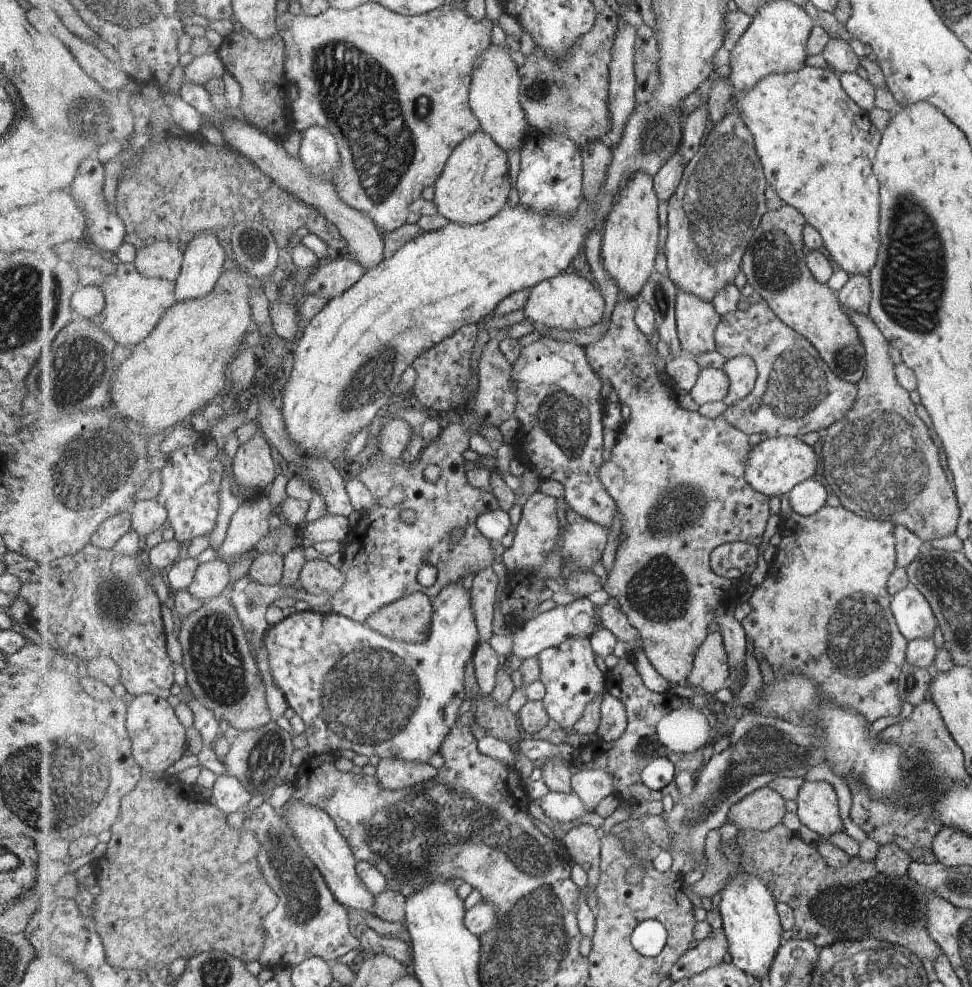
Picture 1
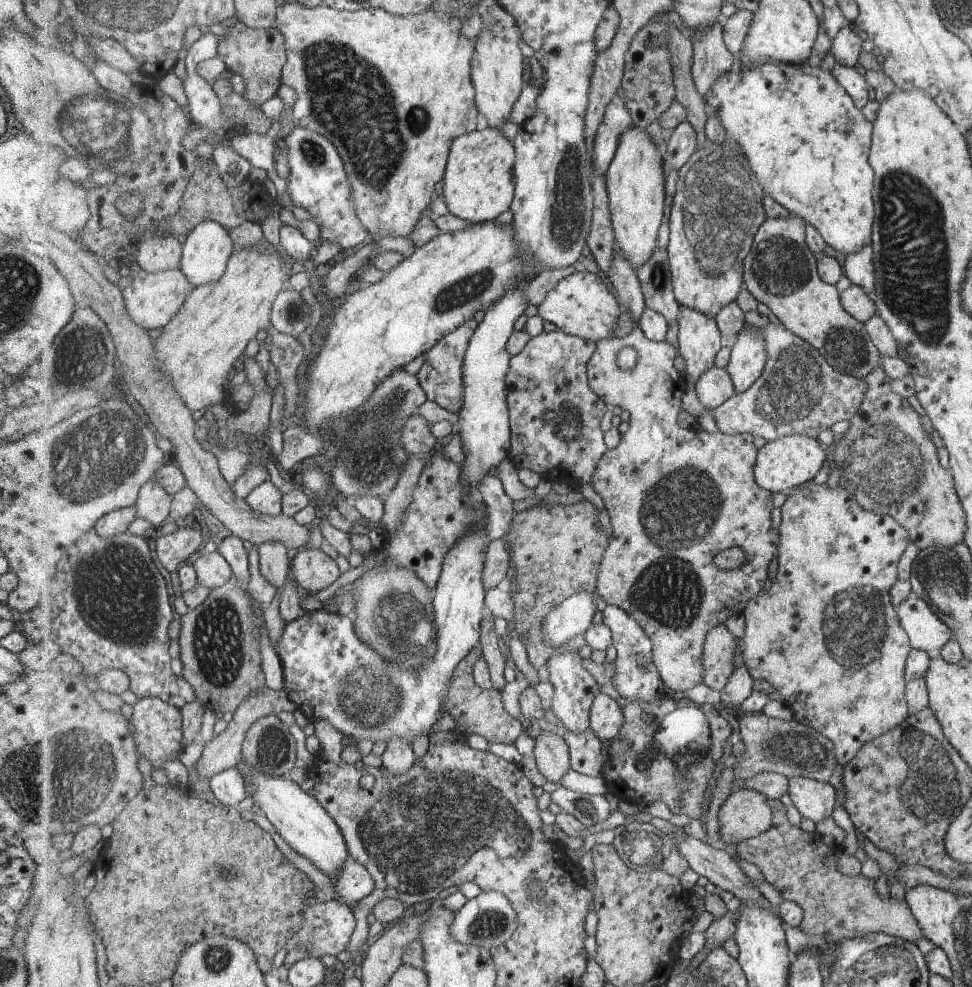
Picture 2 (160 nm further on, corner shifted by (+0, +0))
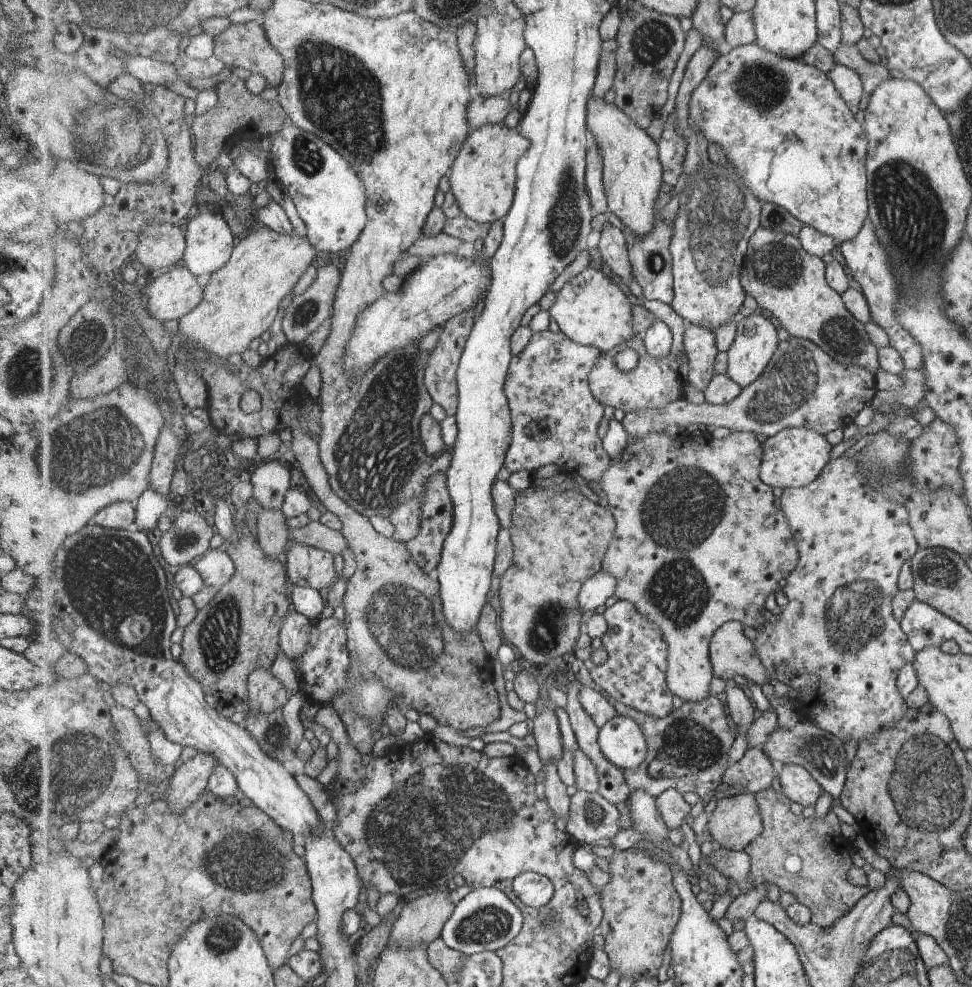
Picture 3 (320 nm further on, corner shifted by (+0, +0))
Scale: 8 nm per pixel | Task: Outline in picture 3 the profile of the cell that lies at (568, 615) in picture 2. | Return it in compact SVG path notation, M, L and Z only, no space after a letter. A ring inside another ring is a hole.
M603 570L595 574L581 589L578 602L582 611L589 612L603 606L613 594L616 594L617 585L618 578L614 574Z

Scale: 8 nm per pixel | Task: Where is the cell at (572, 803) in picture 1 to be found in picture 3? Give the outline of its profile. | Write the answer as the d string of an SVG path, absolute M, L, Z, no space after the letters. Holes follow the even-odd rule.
M577 791L572 796L566 830L587 848L597 846L599 840L609 840L608 846L614 850L614 855L623 852L614 844L615 836L623 831L621 812L599 793Z

